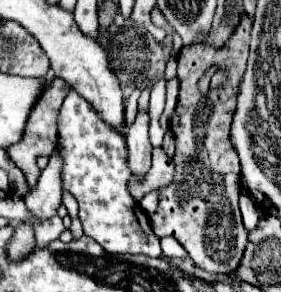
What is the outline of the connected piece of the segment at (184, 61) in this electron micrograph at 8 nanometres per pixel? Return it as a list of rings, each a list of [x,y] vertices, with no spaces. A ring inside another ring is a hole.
[[[243,16],[229,42],[219,50],[207,44],[193,44],[183,46],[183,50],[179,52],[177,76],[181,82],[181,90],[177,112],[171,120],[171,132],[177,142],[173,156],[173,162],[177,166],[175,182],[161,188],[159,208],[149,218],[151,228],[159,238],[177,238],[191,256],[191,260],[211,274],[223,272],[233,276],[247,244],[247,230],[241,222],[237,206],[237,196],[241,192],[241,168],[239,156],[231,146],[229,130],[231,118],[235,114],[239,82],[247,68],[251,22],[251,18]],[[213,64],[217,64],[219,68],[227,68],[229,80],[223,88],[211,90],[207,96],[201,96],[197,90],[197,80]]]

